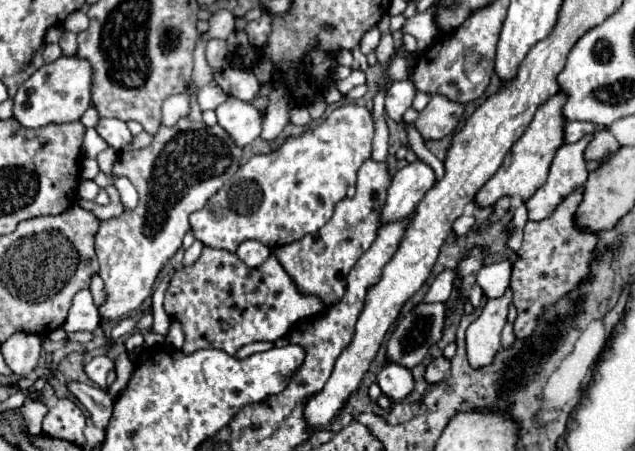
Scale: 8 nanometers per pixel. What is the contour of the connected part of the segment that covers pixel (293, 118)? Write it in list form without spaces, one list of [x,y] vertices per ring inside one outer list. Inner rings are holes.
[[[303,105],[291,109],[290,121],[296,125],[308,125],[310,118],[308,109]]]

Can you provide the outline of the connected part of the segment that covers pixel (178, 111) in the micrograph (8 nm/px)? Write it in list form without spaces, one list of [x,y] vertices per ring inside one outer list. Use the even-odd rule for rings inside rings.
[[[175,94],[163,102],[163,124],[173,126],[181,116],[189,114],[189,98],[185,94]]]

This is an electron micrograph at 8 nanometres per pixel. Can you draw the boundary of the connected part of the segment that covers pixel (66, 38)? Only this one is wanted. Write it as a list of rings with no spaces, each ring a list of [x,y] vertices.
[[[65,30],[63,36],[61,36],[61,40],[59,40],[59,46],[61,46],[63,54],[67,54],[67,56],[75,54],[75,50],[77,50],[77,34]]]

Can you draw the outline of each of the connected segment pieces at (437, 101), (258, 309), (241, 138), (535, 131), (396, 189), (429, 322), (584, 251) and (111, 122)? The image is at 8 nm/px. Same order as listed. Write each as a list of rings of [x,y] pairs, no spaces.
[[[435,94],[427,104],[427,108],[421,112],[415,126],[425,140],[439,140],[457,128],[463,114],[465,114],[465,104],[451,102],[449,98]]]
[[[205,246],[195,264],[181,266],[173,274],[169,286],[165,312],[183,324],[185,344],[181,350],[185,354],[199,348],[219,348],[235,356],[241,346],[255,340],[275,342],[283,338],[293,324],[327,308],[319,296],[299,292],[275,254],[261,266],[249,268],[235,252]]]
[[[229,96],[215,112],[219,124],[229,132],[237,146],[247,146],[261,136],[265,114],[257,110],[251,102]]]
[[[557,92],[553,98],[549,98],[543,106],[537,108],[535,118],[523,132],[523,136],[513,144],[509,154],[505,156],[501,168],[487,180],[487,184],[477,192],[475,200],[479,206],[493,206],[501,196],[521,196],[523,200],[531,198],[539,186],[547,180],[547,170],[551,166],[551,158],[555,156],[555,150],[563,146],[563,130],[565,130],[565,118],[563,118],[563,102],[567,102],[567,94]]]
[[[415,160],[401,168],[389,186],[387,202],[381,212],[381,222],[391,222],[405,218],[409,212],[415,210],[415,206],[423,200],[429,188],[437,182],[437,176],[429,164],[423,160]]]
[[[417,304],[393,330],[387,342],[391,362],[405,368],[417,366],[433,344],[439,342],[445,324],[445,304]]]
[[[583,188],[569,194],[553,216],[541,220],[541,222],[527,222],[523,244],[517,250],[521,256],[519,262],[513,266],[511,276],[511,290],[513,290],[513,304],[517,308],[517,320],[515,320],[515,336],[525,338],[533,332],[535,322],[543,308],[559,300],[565,292],[573,290],[583,278],[589,274],[589,262],[593,260],[593,250],[597,236],[585,234],[575,228],[575,210],[581,202]]]
[[[101,118],[95,130],[97,130],[97,132],[101,134],[101,138],[103,138],[109,146],[113,146],[115,150],[123,150],[127,144],[133,142],[131,130],[129,130],[127,124],[125,124],[123,120],[119,120],[119,118]]]

